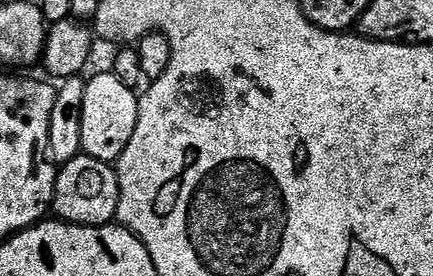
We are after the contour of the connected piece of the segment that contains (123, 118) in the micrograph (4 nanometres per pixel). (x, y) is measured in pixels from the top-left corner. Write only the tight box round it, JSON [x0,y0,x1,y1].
[81,73,139,165]

